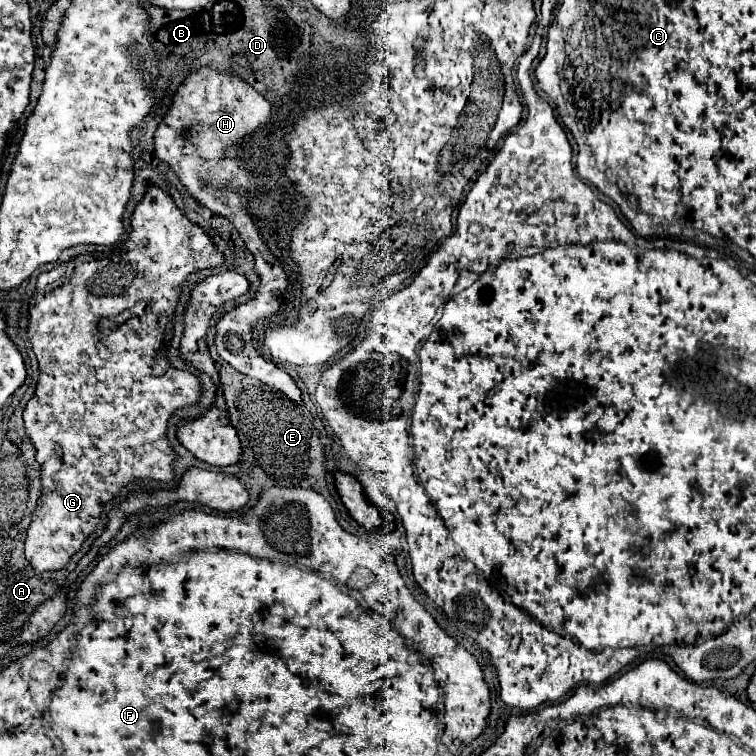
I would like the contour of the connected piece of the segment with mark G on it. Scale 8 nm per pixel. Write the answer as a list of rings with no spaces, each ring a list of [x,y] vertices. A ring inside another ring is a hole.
[[[150,186],[146,196],[142,198],[142,202],[136,206],[134,216],[132,216],[132,232],[128,236],[128,240],[124,240],[116,250],[110,250],[108,256],[104,260],[98,262],[90,262],[90,266],[86,266],[88,270],[88,280],[84,276],[80,278],[64,278],[64,282],[58,286],[58,290],[50,290],[50,288],[40,288],[32,302],[30,302],[30,314],[28,314],[28,338],[32,344],[32,350],[38,358],[38,368],[40,368],[40,376],[38,376],[38,384],[36,384],[36,392],[34,396],[28,400],[26,410],[24,410],[24,426],[26,426],[26,434],[30,436],[30,442],[36,448],[36,462],[40,464],[42,472],[40,472],[40,482],[42,482],[42,496],[36,504],[36,510],[32,514],[32,522],[24,540],[26,546],[26,558],[34,570],[36,576],[42,576],[46,572],[58,572],[64,570],[66,564],[70,562],[70,558],[78,552],[78,548],[84,544],[84,540],[98,528],[100,522],[100,514],[104,512],[106,502],[114,500],[120,490],[128,484],[134,484],[138,480],[156,480],[156,482],[172,482],[174,480],[174,470],[172,464],[176,460],[176,452],[172,450],[168,438],[166,438],[166,430],[168,430],[168,418],[188,406],[188,404],[198,404],[202,398],[202,384],[200,378],[194,376],[192,372],[186,370],[178,370],[174,368],[168,358],[162,354],[162,334],[164,328],[160,324],[160,316],[168,316],[168,326],[172,328],[174,316],[176,316],[176,306],[180,300],[180,292],[182,292],[182,284],[186,282],[186,278],[194,272],[202,269],[216,268],[224,264],[224,254],[216,248],[216,244],[210,240],[210,236],[194,222],[190,222],[176,206],[174,198],[170,192],[166,192],[160,186]],[[138,302],[146,302],[144,304],[144,312],[142,314],[134,314],[132,308]]]

